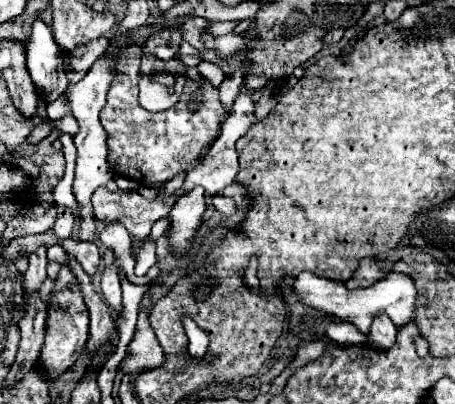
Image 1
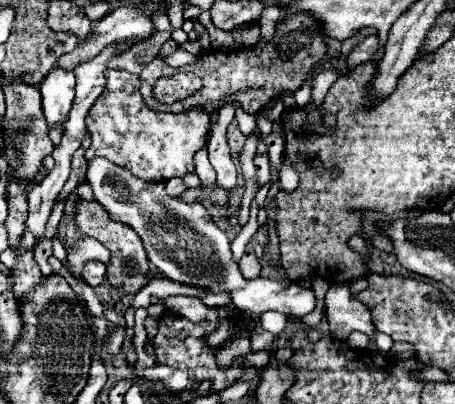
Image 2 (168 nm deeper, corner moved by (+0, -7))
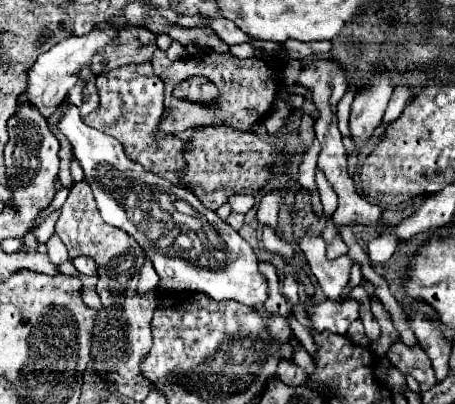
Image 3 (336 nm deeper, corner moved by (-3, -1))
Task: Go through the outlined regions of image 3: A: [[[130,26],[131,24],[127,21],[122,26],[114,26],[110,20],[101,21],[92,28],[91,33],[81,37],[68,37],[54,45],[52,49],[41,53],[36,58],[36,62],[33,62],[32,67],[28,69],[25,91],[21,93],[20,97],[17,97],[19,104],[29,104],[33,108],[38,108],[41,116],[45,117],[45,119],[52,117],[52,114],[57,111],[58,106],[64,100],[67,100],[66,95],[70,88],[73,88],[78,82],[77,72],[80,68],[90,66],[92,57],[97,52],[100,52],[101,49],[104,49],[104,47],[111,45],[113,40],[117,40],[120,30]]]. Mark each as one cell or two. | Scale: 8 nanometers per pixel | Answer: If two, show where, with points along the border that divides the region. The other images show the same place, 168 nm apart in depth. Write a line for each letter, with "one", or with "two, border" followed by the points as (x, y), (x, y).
A: one

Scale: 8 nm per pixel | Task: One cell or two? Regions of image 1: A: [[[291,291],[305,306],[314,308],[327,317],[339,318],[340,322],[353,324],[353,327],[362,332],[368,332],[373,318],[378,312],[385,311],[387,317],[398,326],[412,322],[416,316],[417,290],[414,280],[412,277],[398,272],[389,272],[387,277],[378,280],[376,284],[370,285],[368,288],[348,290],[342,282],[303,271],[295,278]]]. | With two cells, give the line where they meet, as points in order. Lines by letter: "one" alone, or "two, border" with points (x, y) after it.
A: one

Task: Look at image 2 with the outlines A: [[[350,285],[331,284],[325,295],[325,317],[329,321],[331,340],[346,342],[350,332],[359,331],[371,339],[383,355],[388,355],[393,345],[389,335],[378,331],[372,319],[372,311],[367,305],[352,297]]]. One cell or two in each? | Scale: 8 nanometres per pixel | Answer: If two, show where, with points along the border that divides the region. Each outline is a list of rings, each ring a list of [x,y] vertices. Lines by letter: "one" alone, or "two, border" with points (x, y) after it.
A: one

